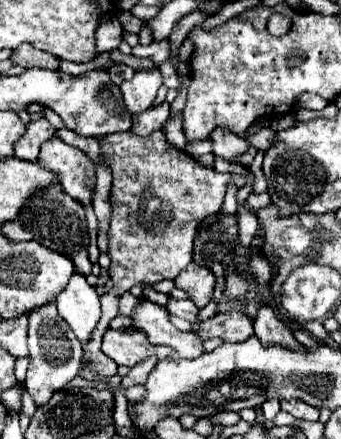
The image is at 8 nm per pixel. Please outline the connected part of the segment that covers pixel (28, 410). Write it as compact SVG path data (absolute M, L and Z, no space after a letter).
M17 381L17 385L23 389L23 395L21 395L21 411L31 419L36 411L36 405L31 398L31 395L25 391L25 383L23 383L23 381Z

